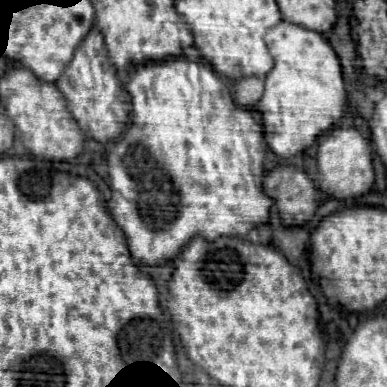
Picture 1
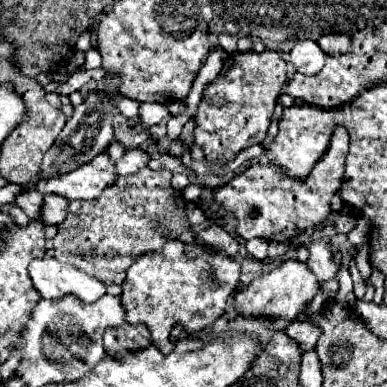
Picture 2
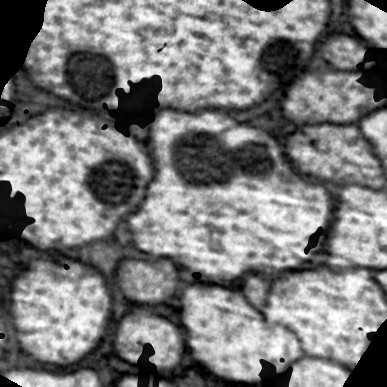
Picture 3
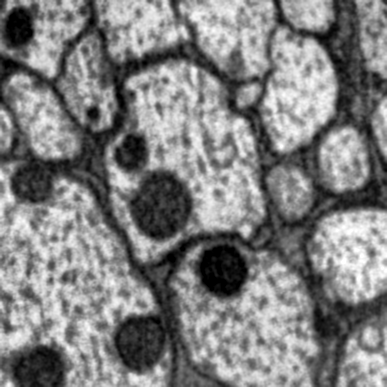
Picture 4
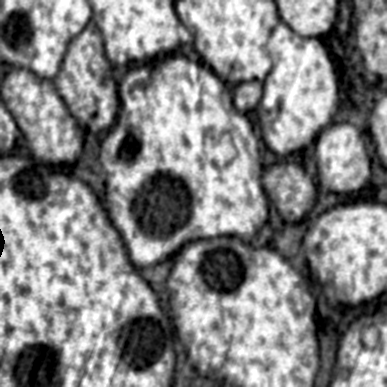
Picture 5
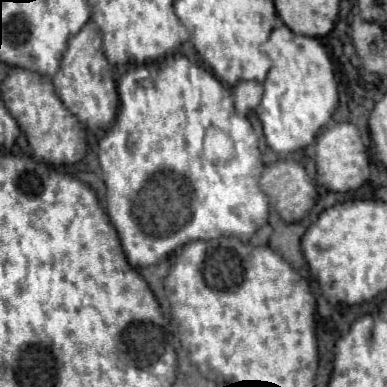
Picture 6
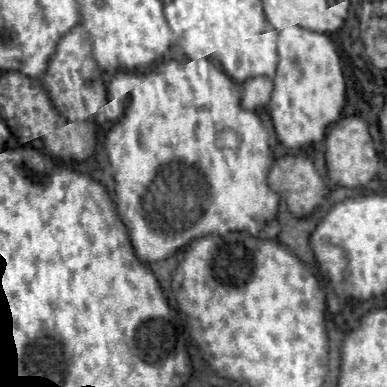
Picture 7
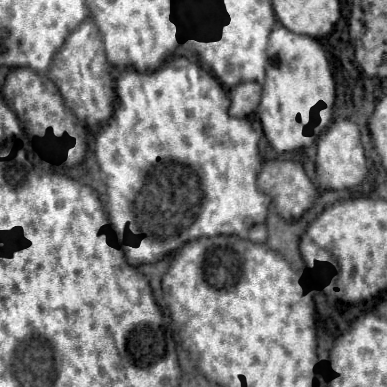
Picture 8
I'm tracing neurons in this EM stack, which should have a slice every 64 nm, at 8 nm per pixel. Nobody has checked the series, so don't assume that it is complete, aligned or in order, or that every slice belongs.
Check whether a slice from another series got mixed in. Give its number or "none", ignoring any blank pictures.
2

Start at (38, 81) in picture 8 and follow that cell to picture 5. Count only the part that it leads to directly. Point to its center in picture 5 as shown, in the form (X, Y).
(55, 137)

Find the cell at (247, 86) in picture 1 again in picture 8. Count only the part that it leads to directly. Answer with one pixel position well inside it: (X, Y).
(245, 97)

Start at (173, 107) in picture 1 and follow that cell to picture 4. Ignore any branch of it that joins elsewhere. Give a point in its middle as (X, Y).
(183, 166)

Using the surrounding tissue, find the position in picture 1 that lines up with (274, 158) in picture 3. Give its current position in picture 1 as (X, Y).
(124, 140)

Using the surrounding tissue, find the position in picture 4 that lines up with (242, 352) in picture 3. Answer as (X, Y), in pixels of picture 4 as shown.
(309, 75)

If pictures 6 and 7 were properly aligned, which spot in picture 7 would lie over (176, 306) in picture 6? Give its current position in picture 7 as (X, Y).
(186, 302)

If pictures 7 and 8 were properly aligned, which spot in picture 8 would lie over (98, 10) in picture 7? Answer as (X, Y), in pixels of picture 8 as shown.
(108, 6)

